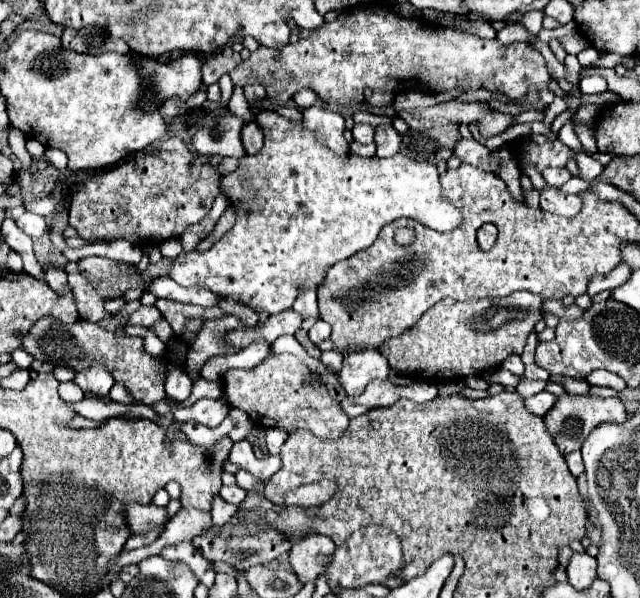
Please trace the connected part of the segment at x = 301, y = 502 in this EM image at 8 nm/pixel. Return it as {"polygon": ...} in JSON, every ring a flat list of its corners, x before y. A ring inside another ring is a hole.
{"polygon":[[322,480,322,482,314,482,314,484,304,484,296,490,292,490,290,494,278,494,278,488,270,482,266,482,266,498,276,504,294,504,294,506,318,506,322,502,326,502,330,496,334,496,336,486,330,480]]}

